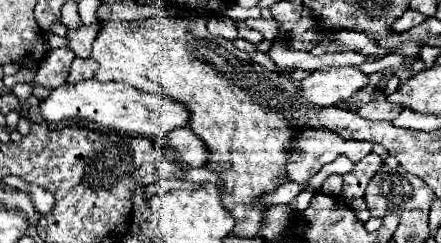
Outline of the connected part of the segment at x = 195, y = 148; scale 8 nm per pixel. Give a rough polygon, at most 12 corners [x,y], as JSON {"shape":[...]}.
{"shape":[[187,127],[169,131],[167,143],[189,167],[207,163],[207,149]]}

